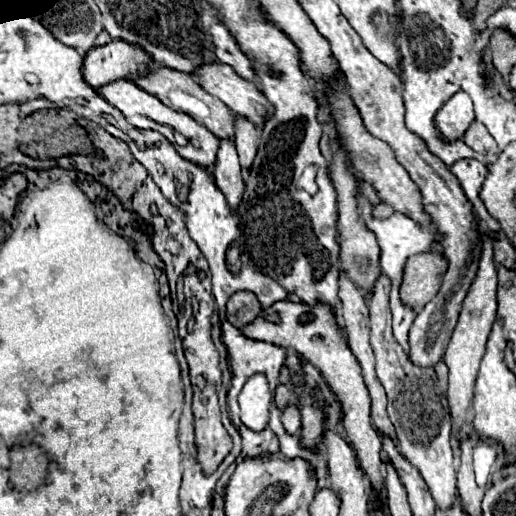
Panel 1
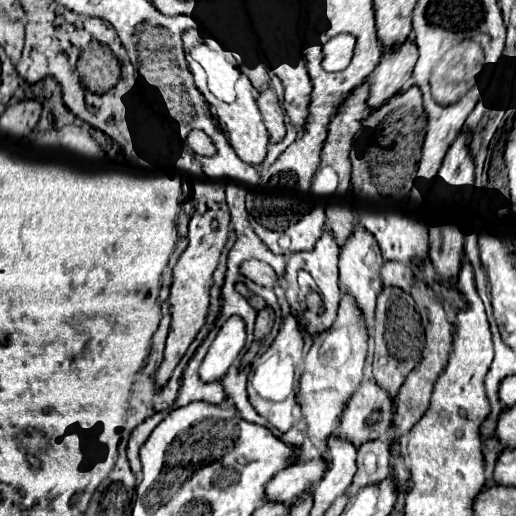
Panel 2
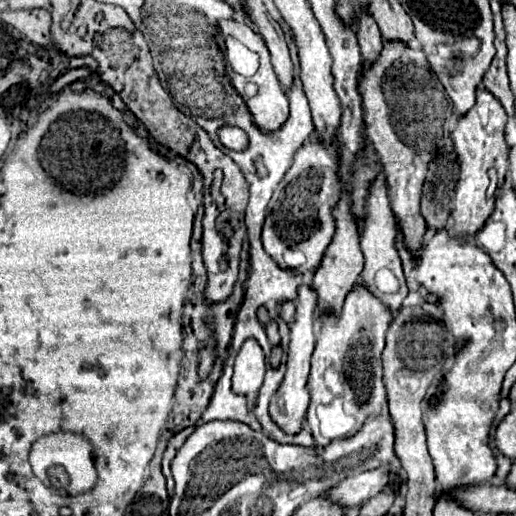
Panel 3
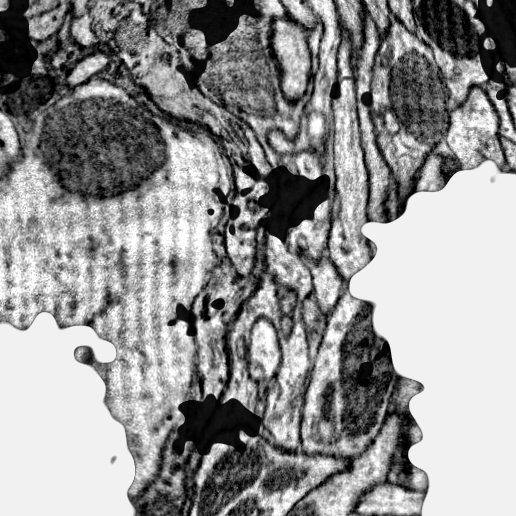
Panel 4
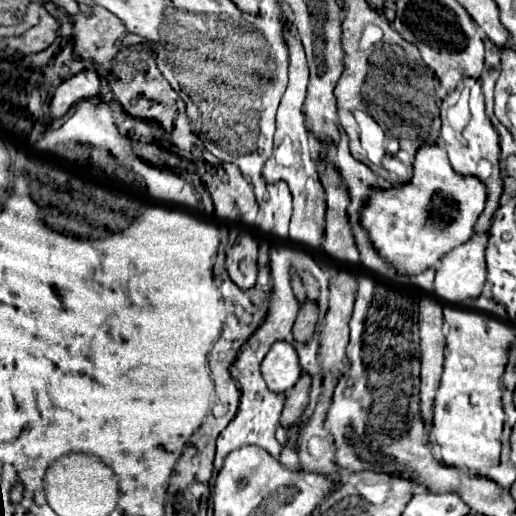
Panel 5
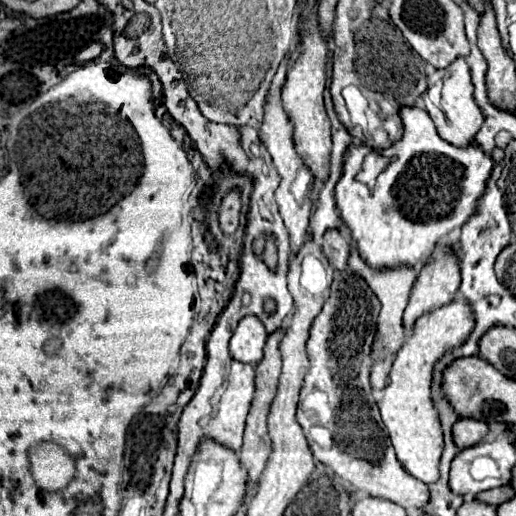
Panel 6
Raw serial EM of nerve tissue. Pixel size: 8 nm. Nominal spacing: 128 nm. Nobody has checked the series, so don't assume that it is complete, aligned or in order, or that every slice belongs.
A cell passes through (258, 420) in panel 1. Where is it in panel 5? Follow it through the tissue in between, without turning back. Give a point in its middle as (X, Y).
(282, 373)

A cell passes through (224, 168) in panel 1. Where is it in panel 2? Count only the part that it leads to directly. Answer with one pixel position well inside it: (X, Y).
(246, 130)

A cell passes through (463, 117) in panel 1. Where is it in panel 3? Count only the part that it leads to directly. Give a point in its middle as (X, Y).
(480, 139)

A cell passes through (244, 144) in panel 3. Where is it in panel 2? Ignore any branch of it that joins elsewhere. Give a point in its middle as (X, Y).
(199, 141)

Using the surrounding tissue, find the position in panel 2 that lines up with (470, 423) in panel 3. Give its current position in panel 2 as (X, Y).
(444, 424)

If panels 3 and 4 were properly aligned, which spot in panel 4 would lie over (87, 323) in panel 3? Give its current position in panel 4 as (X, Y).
(96, 315)

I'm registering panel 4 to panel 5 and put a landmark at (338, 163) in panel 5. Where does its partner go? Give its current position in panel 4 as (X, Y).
(360, 147)

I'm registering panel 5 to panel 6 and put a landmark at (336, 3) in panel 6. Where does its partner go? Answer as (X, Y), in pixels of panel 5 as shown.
(344, 21)

